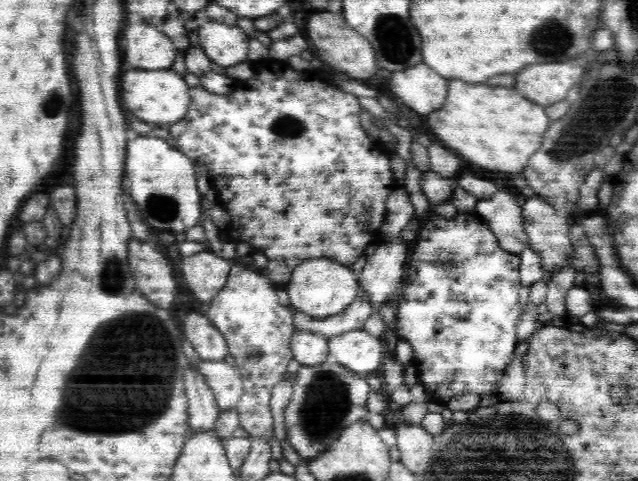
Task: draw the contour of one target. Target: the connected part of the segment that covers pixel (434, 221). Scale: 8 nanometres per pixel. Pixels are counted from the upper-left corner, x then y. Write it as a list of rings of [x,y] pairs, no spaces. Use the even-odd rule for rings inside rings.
[[[457,211],[450,218],[434,214],[422,223],[411,246],[403,290],[396,296],[394,309],[398,338],[411,344],[411,364],[418,371],[420,383],[431,399],[447,404],[464,394],[488,395],[496,390],[496,384],[504,376],[503,371],[514,358],[518,345],[516,323],[521,314],[518,303],[520,265],[520,256],[502,250],[492,229],[484,222],[478,222],[470,211],[468,214]],[[442,257],[450,260],[450,274],[440,270],[442,264],[439,260]]]

